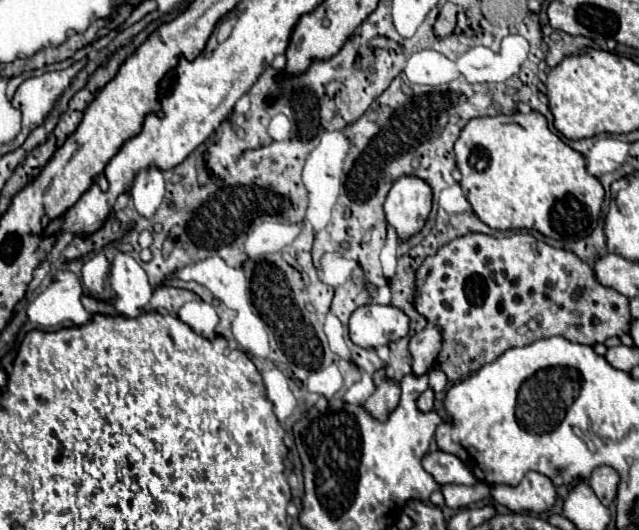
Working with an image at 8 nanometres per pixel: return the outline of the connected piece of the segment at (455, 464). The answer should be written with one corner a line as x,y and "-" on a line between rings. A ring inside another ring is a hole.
431,451
423,457
423,469
435,477
437,483
457,483
457,485
475,485
477,479
471,469
455,455

